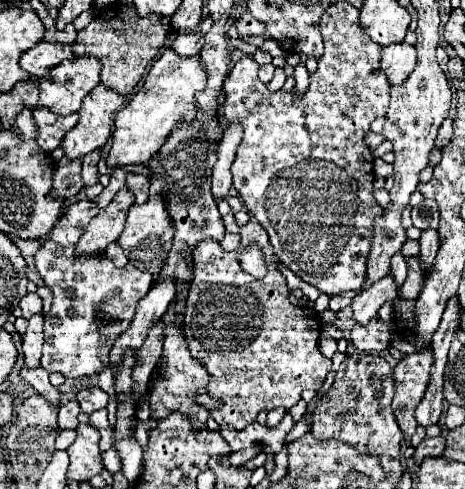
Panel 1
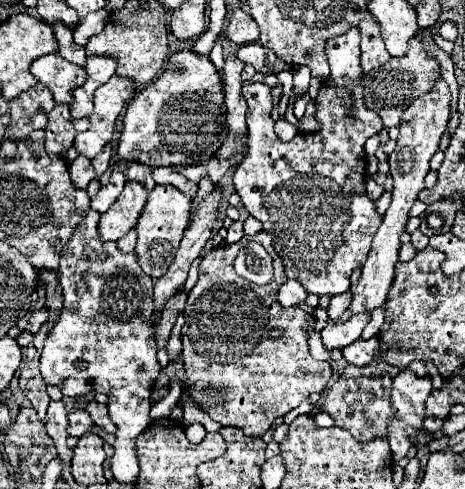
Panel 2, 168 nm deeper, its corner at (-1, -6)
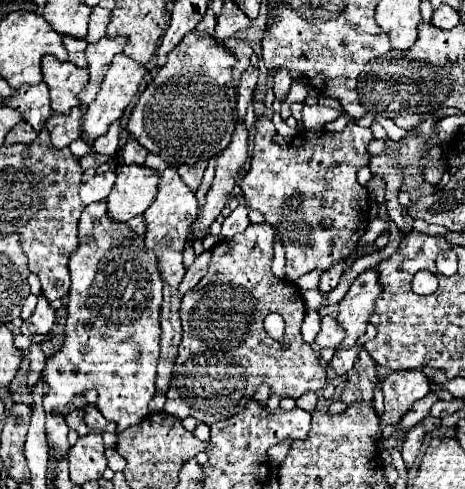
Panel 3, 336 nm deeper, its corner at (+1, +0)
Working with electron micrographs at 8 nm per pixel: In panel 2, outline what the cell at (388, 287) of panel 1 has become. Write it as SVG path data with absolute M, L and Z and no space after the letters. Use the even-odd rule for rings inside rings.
M354 314L348 322L344 324L328 324L320 334L322 334L322 342L328 350L334 350L334 348L346 348L348 344L352 344L354 340L360 338L364 326L368 324L370 316L368 314Z

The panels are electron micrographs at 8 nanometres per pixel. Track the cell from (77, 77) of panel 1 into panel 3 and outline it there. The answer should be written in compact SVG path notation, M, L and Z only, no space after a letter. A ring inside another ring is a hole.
M100 38L96 44L88 44L86 48L86 60L88 60L88 72L90 72L90 82L88 86L78 94L80 104L88 106L104 80L104 74L116 54L120 54L126 46L126 38Z

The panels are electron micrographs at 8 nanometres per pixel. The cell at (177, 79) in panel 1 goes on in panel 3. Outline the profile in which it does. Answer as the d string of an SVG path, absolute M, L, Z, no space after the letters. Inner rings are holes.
M186 34L140 94L128 120L130 136L150 154L158 154L174 166L196 164L220 154L230 144L238 122L236 92L230 74L234 64L236 58L210 34Z

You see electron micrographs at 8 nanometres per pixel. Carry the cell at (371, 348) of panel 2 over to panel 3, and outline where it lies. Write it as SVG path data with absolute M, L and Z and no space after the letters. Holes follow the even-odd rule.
M358 344L352 348L338 348L334 358L330 360L330 366L336 370L336 374L346 374L354 366L360 350L362 350L362 346L358 346Z

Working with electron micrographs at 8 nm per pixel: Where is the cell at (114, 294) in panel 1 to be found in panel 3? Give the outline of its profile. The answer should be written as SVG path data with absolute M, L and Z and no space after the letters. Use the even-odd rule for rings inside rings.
M92 202L84 208L82 216L80 216L80 222L78 222L78 250L72 252L70 256L70 276L72 276L72 284L70 284L70 292L68 292L68 318L66 318L66 336L64 336L64 344L62 348L52 354L50 358L46 358L44 362L44 370L42 370L42 380L50 386L50 392L44 394L44 410L46 410L46 434L50 438L50 442L54 444L54 450L56 450L56 458L58 454L62 454L62 450L68 450L70 444L68 444L68 426L66 426L66 420L64 420L64 408L66 404L72 400L72 396L76 394L84 394L86 390L94 388L98 392L98 410L102 412L102 416L106 416L108 420L114 420L118 424L116 432L124 432L132 426L136 426L138 422L142 422L146 416L148 416L148 402L152 400L152 396L156 394L156 362L158 362L158 354L160 354L160 304L162 304L162 278L156 270L156 258L154 258L154 252L148 252L146 246L144 246L144 238L136 236L128 224L124 222L110 222L108 214L106 214L106 202Z

